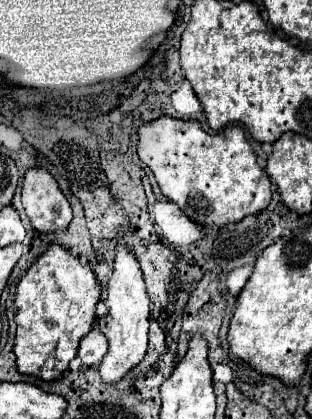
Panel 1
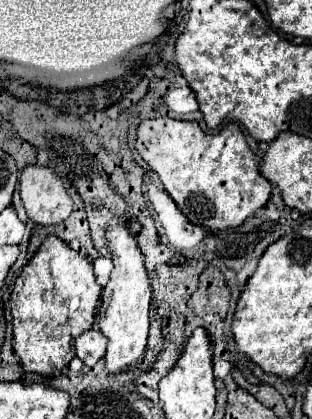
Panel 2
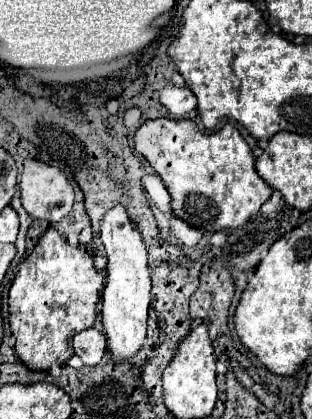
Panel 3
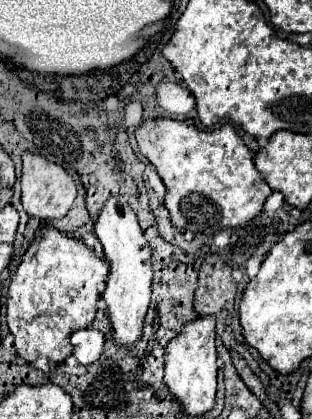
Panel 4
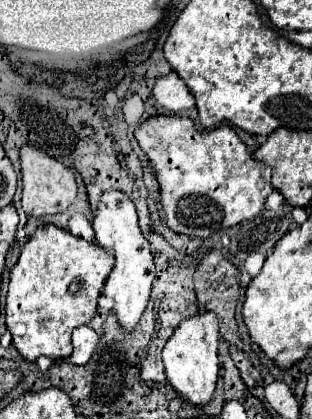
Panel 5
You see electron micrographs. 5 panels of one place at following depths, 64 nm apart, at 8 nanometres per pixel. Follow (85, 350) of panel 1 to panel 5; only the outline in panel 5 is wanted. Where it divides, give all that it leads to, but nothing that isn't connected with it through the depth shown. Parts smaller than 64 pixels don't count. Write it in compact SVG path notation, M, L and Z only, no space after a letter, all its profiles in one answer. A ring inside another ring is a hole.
M80 326L80 328L76 328L74 330L74 334L72 334L72 344L74 344L74 352L70 354L70 362L72 364L86 364L90 358L92 358L92 354L94 354L94 350L96 350L96 344L98 344L98 334L90 328L90 326Z

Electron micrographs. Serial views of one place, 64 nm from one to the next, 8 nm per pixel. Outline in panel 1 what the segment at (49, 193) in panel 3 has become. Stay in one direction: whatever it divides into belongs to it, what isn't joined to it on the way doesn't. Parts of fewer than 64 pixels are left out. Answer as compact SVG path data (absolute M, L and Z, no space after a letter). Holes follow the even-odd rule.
M28 168L22 182L22 206L38 232L66 230L72 208L46 168Z

